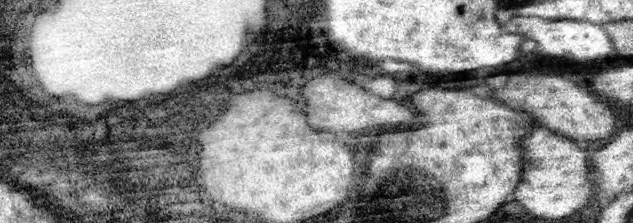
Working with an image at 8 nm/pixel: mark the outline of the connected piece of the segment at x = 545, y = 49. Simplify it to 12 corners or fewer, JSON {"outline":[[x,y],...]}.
{"outline":[[511,17],[503,31],[551,57],[593,61],[613,43],[603,27]]}

